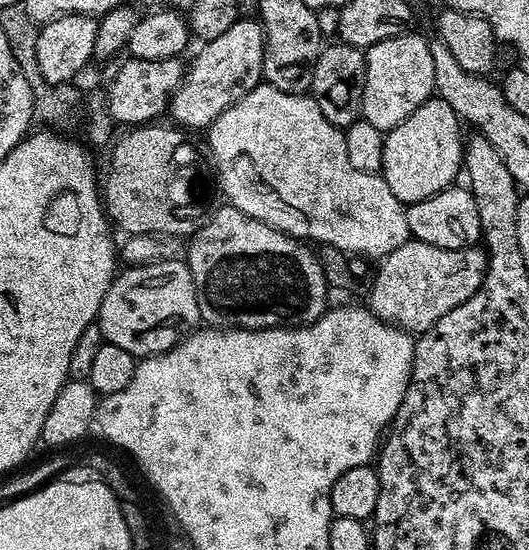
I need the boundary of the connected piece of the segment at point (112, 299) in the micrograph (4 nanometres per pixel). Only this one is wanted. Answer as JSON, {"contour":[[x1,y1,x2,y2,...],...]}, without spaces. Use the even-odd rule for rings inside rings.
{"contour":[[156,259,116,272,101,299,97,324,106,344,122,347,137,359,163,353,200,324,197,291,186,260]]}

